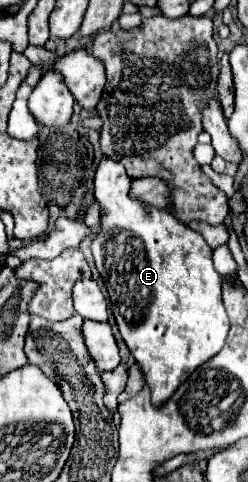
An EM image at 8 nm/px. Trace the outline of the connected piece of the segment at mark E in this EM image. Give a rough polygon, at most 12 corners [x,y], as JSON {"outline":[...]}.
{"outline":[[97,164],[91,244],[159,408],[225,344],[213,250]]}

